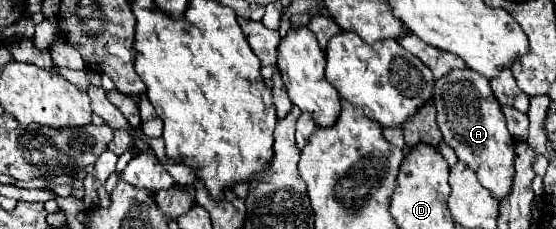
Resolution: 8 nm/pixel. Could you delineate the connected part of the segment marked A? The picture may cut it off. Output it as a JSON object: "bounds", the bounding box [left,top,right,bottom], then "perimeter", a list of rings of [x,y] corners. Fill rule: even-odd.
{"bounds":[433,70,513,198],"perimeter":[[[451,70],[443,78],[435,80],[433,102],[437,106],[437,124],[443,132],[443,140],[455,150],[457,158],[471,166],[487,190],[495,198],[505,198],[513,184],[513,138],[507,130],[501,104],[493,98],[487,78],[481,78],[475,70]]]}

